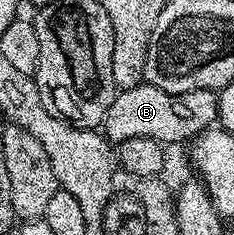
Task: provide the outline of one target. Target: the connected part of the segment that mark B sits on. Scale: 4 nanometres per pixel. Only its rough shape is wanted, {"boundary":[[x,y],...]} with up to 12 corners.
{"boundary":[[121,90],[107,141],[186,141],[218,121],[218,93]]}

